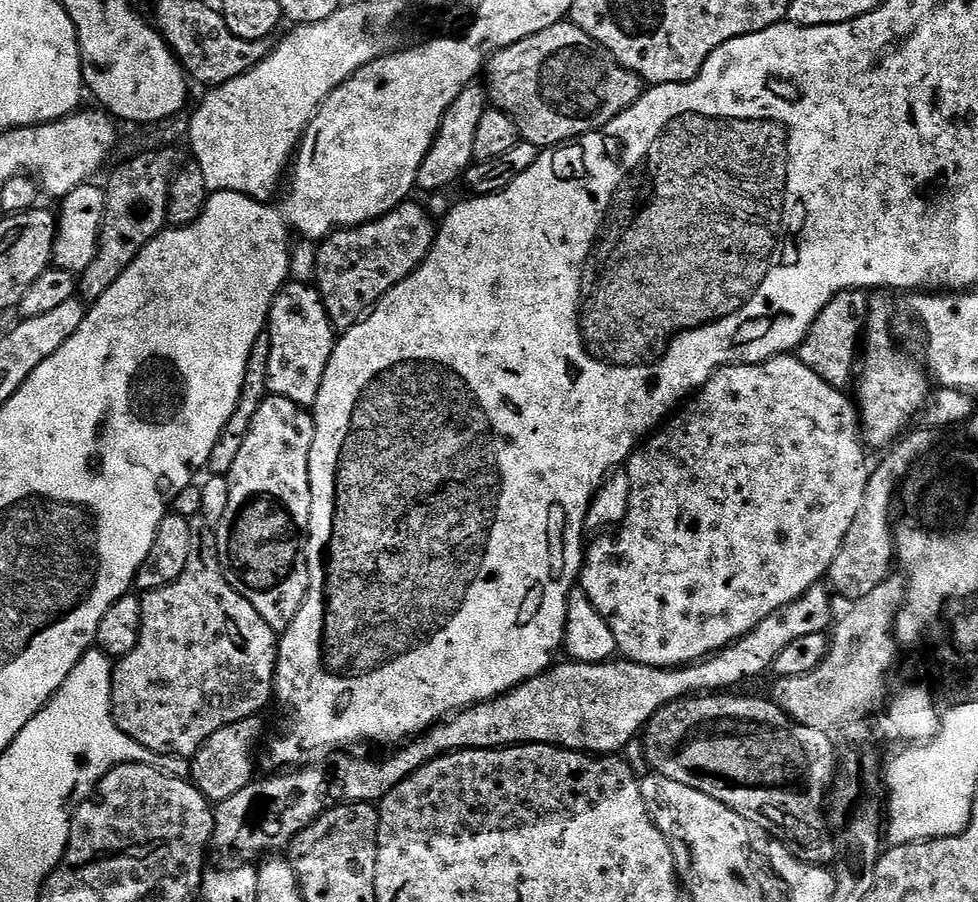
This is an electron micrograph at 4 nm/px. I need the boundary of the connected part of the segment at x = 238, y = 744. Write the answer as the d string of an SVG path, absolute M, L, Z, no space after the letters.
M249 718L247 720L239 720L236 724L228 724L222 730L218 730L214 734L210 734L210 738L206 738L206 742L197 750L196 755L190 760L190 780L200 789L200 793L210 802L219 802L230 798L234 794L238 794L238 790L245 788L247 784L251 784L254 779L256 764L252 761L252 755L256 752L256 739L260 736L259 719Z

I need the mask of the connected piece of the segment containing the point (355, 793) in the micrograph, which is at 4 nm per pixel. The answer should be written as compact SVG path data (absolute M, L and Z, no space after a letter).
M820 590L807 592L799 600L790 602L774 614L766 614L754 630L747 632L741 640L735 640L722 650L696 661L685 664L682 668L654 668L645 664L633 664L623 658L613 659L602 664L577 664L575 662L557 663L540 676L522 682L516 688L505 692L503 696L495 696L481 704L463 708L445 716L443 721L432 725L427 732L411 737L395 749L393 756L385 760L363 760L360 756L344 754L336 764L336 780L344 791L343 799L348 802L379 802L385 794L394 790L398 782L402 782L410 774L414 774L422 766L449 752L465 752L466 750L486 750L487 748L514 748L517 744L549 744L555 748L568 748L571 752L589 754L620 754L620 751L643 733L652 715L662 706L693 694L716 694L721 690L732 690L735 684L743 680L752 680L755 676L767 673L771 669L774 658L790 642L803 638L805 634L824 632L824 596Z

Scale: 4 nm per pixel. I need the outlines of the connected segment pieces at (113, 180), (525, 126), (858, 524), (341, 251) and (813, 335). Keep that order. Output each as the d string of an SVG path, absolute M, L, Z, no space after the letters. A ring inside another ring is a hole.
M171 147L159 148L146 154L138 154L134 158L117 163L117 168L108 176L108 184L103 185L104 189L104 217L100 227L100 235L96 237L96 253L90 266L86 266L84 272L78 276L78 296L81 301L91 302L102 298L114 282L134 262L134 258L144 247L156 237L159 232L164 231L168 219L168 186L172 180L172 174L178 167L178 159L172 153Z
M561 22L546 30L538 30L538 34L530 34L530 38L514 42L514 46L506 46L491 53L486 61L487 74L487 99L512 118L520 131L521 141L533 144L538 150L555 148L557 144L566 144L569 140L606 126L618 118L618 114L625 112L642 91L639 76L629 68L621 68L610 62L604 49L571 22Z
M884 460L875 465L869 475L862 506L834 558L826 577L829 584L844 602L861 600L882 581L888 579L894 568L894 524L888 515L892 512L892 464ZM892 568L892 569L891 569Z
M412 203L400 204L393 212L357 228L333 231L315 249L314 287L337 333L355 326L391 288L416 271L428 257L434 239L434 220L421 205L420 209Z
M847 288L844 292L838 293L826 306L822 306L822 314L814 318L806 338L800 343L798 355L800 361L822 382L830 386L844 390L853 383L858 372L858 357L862 352L862 337L866 332L866 321L870 315L870 303L868 304L869 293L858 288Z

